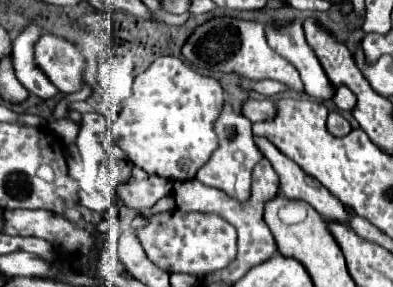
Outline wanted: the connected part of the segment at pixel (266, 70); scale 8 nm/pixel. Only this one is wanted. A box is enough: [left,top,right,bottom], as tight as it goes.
[182,16,304,92]

